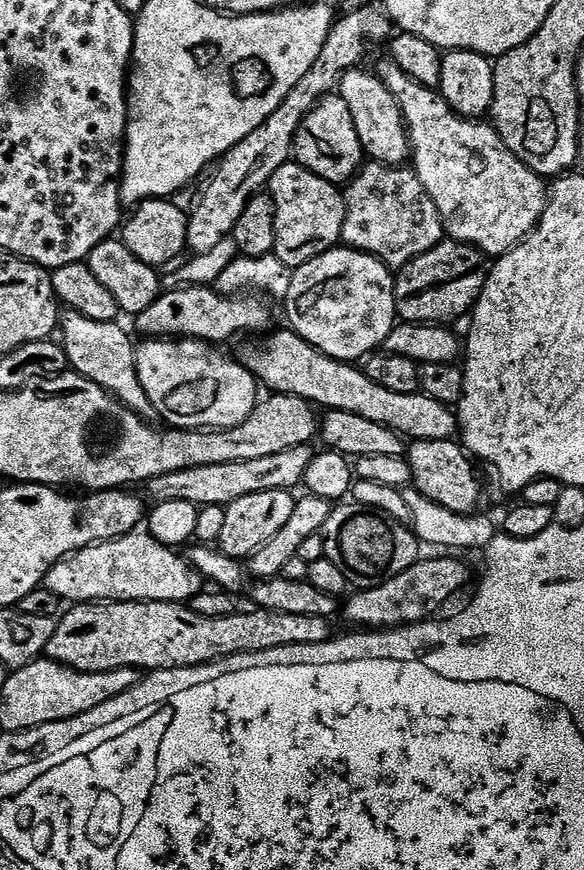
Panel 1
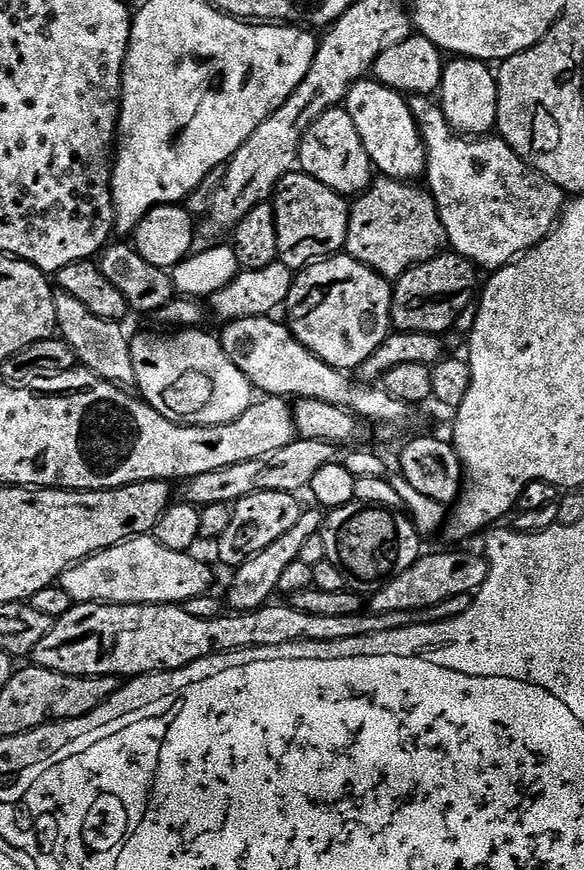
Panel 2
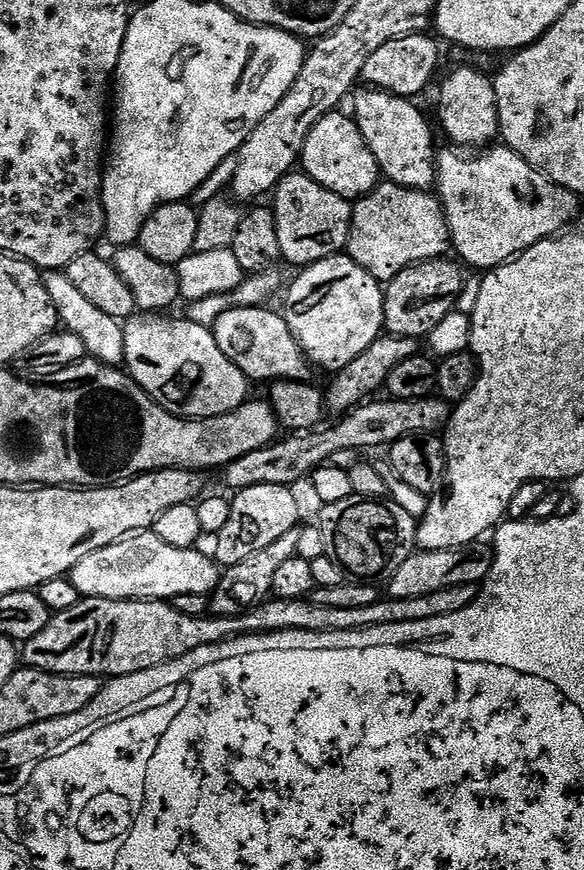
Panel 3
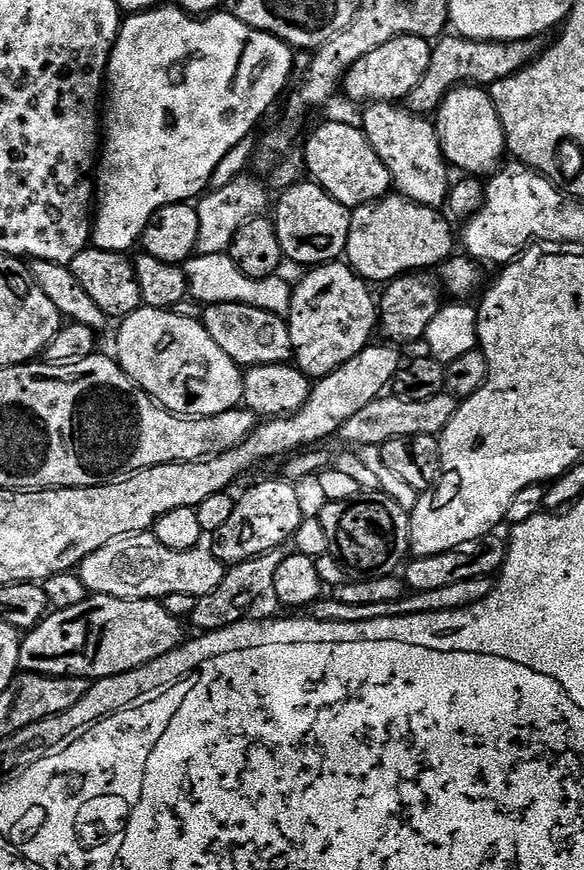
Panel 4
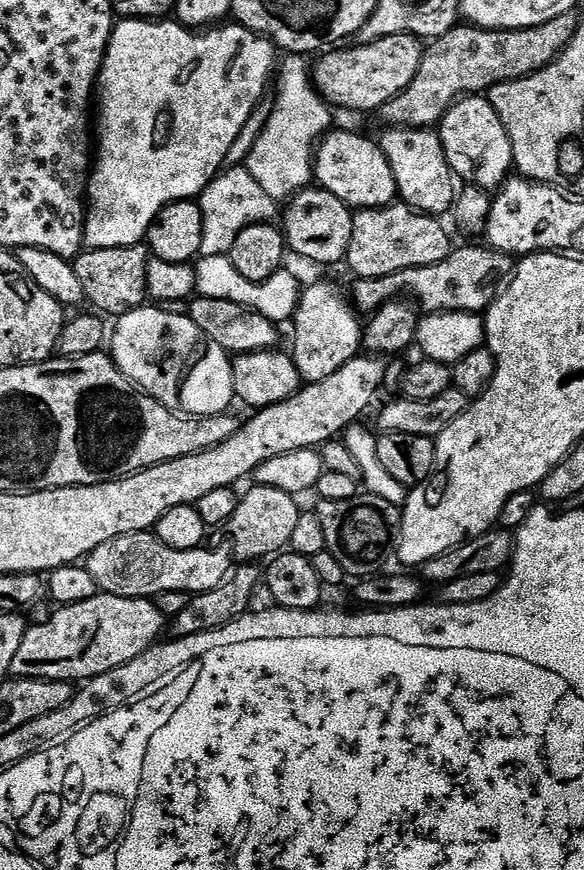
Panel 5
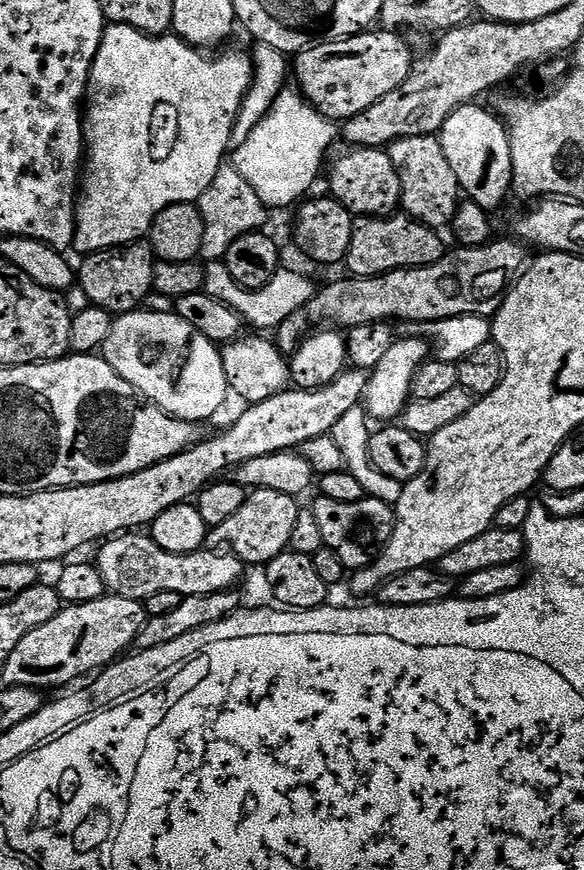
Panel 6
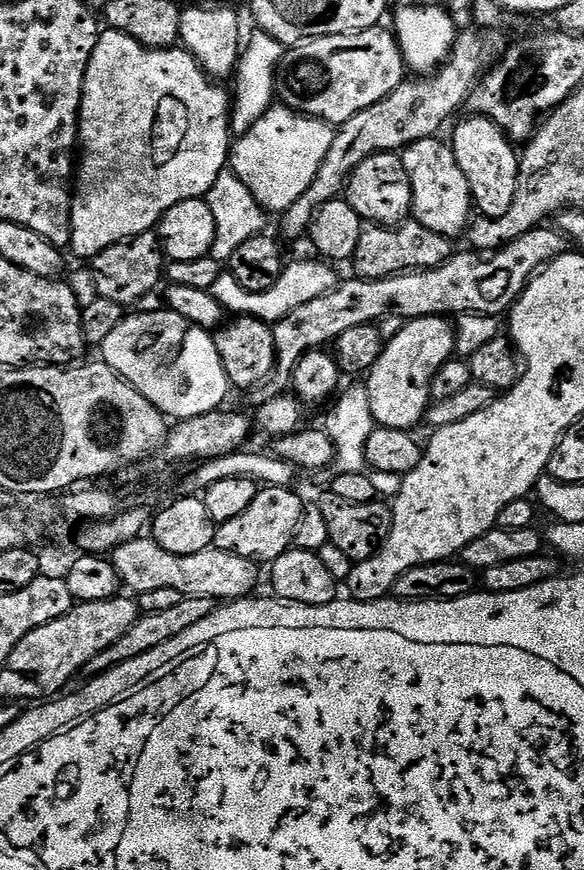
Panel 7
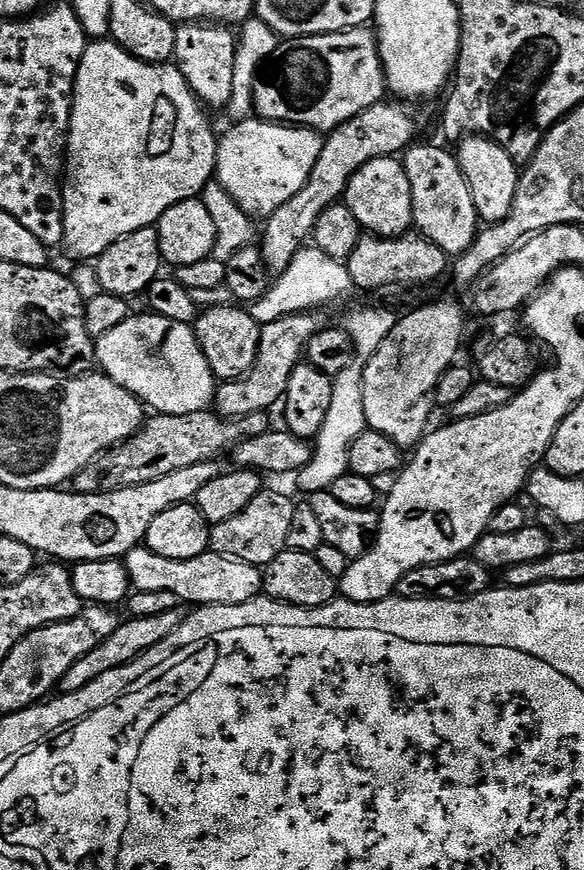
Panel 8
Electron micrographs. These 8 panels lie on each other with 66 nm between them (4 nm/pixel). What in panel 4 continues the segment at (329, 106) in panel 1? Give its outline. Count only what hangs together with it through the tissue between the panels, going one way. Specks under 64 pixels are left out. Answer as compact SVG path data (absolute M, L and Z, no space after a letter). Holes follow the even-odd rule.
M340 120L320 124L313 130L312 137L304 144L304 164L312 175L309 177L349 210L381 200L394 188L390 170L386 170L374 146L370 146L363 127L356 125L355 128L354 125L343 124Z

